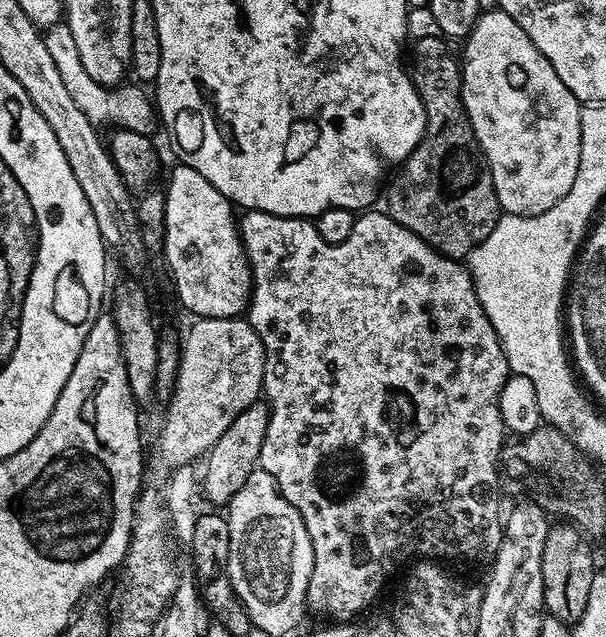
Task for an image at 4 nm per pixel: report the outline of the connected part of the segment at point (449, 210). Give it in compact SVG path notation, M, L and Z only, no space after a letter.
M423 37L412 44L411 78L425 106L425 135L417 148L405 158L400 168L401 180L391 184L386 195L384 192L383 203L385 199L387 214L395 222L431 244L442 255L465 257L484 241L491 229L495 229L503 212L497 200L489 163L477 143L465 114L465 106L461 103L461 68L454 52L453 55L449 52L448 45L444 38L435 37Z

